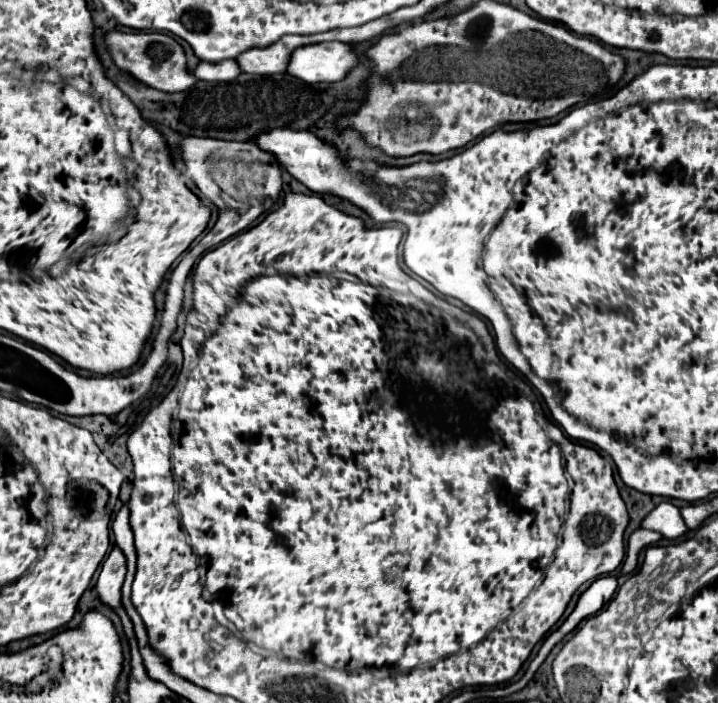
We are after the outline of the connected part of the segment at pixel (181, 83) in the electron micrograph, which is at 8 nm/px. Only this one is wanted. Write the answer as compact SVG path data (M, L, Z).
M106 31L104 33L106 49L120 71L130 73L136 81L150 85L164 93L186 91L196 83L196 77L186 71L186 55L182 47L164 33L122 33Z

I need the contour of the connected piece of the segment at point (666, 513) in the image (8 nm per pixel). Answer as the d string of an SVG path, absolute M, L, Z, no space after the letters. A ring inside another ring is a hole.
M660 503L644 521L642 527L662 533L666 539L678 539L688 531L688 527L682 521L682 515L678 507L672 503Z

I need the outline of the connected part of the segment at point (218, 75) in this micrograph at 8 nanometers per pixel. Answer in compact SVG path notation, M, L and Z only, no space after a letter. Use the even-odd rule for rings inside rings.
M226 59L222 63L206 63L206 61L200 61L194 69L194 75L200 79L200 81L214 81L214 83L220 83L220 81L232 81L240 75L240 69L238 69L238 63L234 59Z

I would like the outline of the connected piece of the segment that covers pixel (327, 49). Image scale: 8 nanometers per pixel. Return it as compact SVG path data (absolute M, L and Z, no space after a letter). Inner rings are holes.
M316 43L298 47L290 55L286 73L304 83L342 81L356 65L356 53L346 43Z

